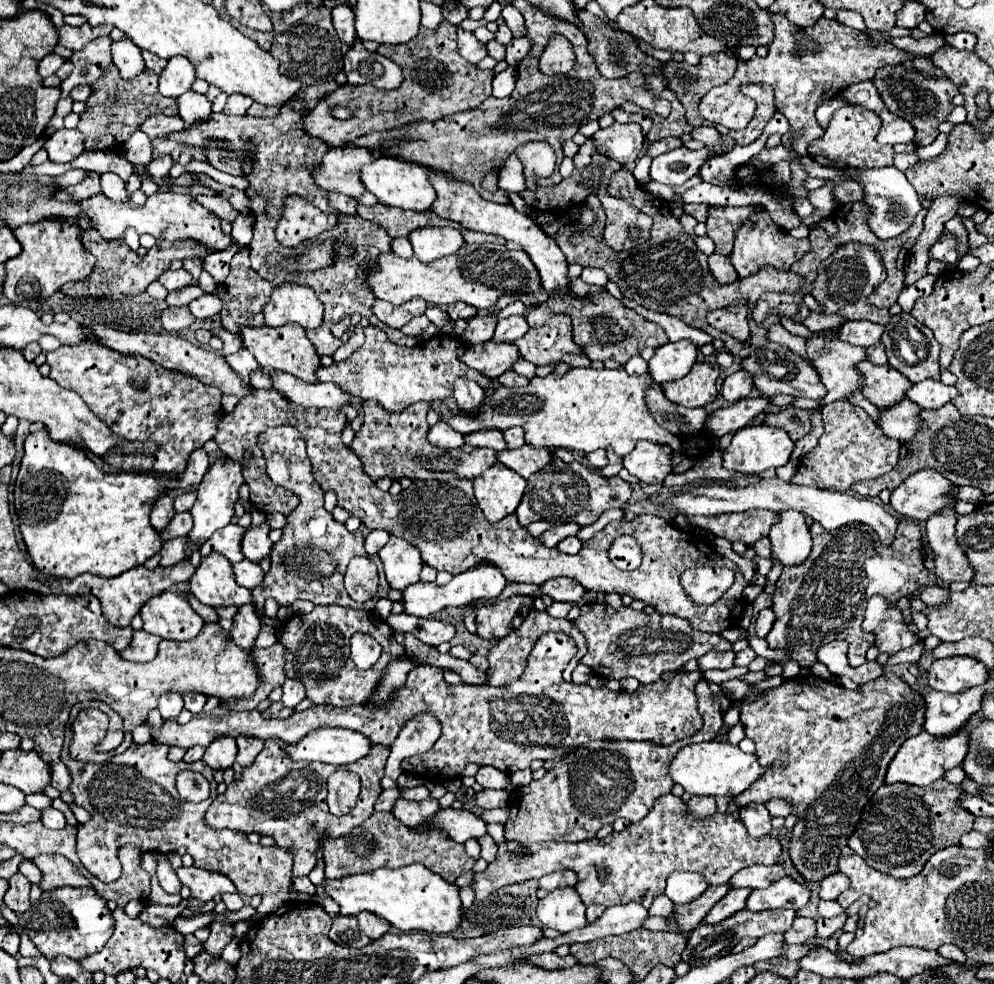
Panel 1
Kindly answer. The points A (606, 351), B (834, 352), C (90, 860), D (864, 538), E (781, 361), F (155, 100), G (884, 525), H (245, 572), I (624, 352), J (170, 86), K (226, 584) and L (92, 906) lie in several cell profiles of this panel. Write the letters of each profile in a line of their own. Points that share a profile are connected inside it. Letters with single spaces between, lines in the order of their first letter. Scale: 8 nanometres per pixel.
A I
B
C
D
E
F
G
H
J
K
L

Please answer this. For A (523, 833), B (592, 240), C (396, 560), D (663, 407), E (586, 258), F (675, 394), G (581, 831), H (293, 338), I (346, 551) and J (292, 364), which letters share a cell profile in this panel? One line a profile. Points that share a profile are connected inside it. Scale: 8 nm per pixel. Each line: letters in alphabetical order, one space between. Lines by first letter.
A G
B E
C
D
F
H J
I

